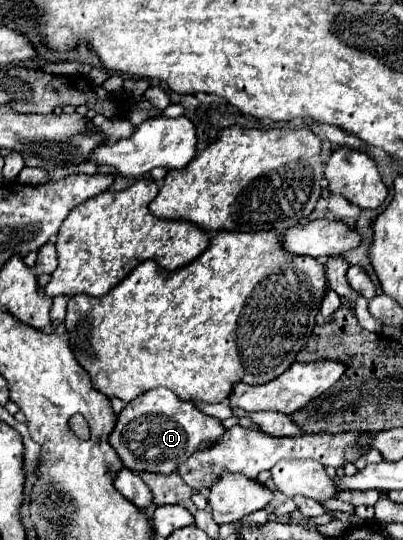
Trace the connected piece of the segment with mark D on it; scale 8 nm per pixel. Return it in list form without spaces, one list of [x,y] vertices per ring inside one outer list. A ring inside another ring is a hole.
[[[155,388],[137,396],[119,414],[109,444],[119,454],[125,468],[133,472],[159,472],[173,474],[195,450],[209,448],[225,432],[221,420],[203,414],[191,402],[179,400],[167,388]]]

